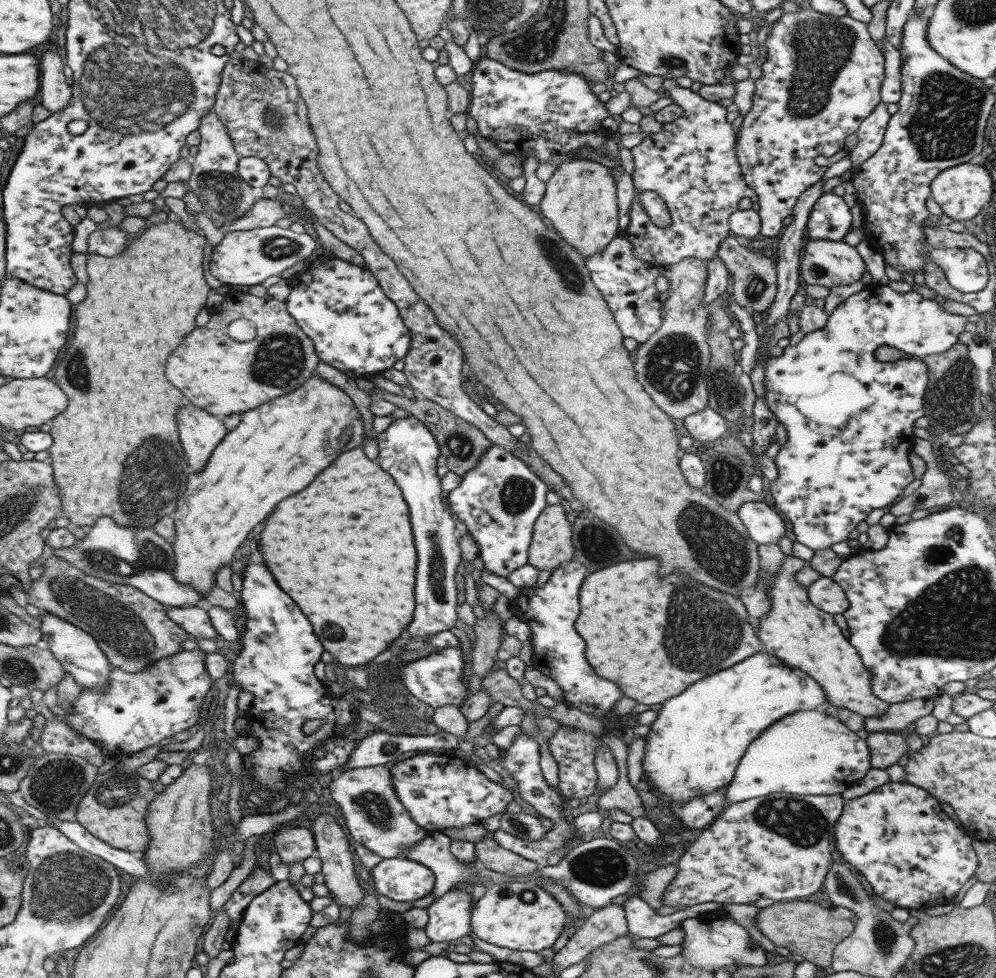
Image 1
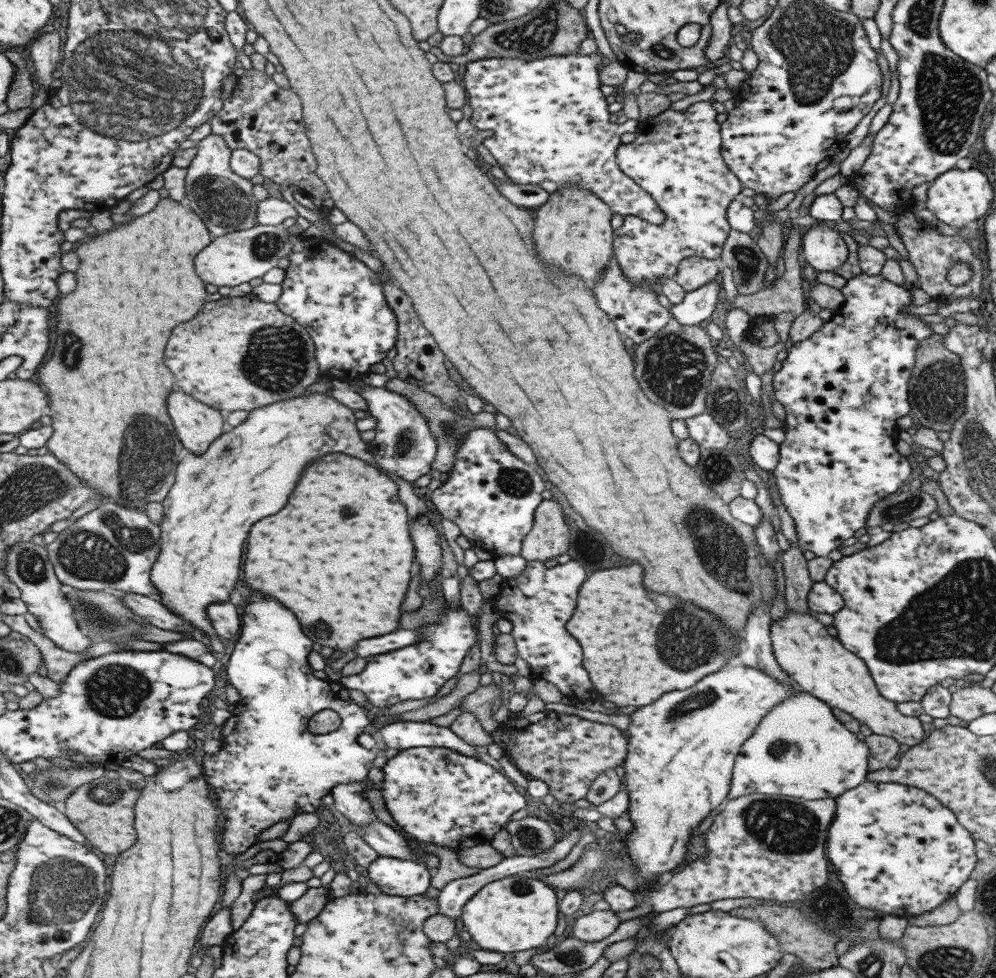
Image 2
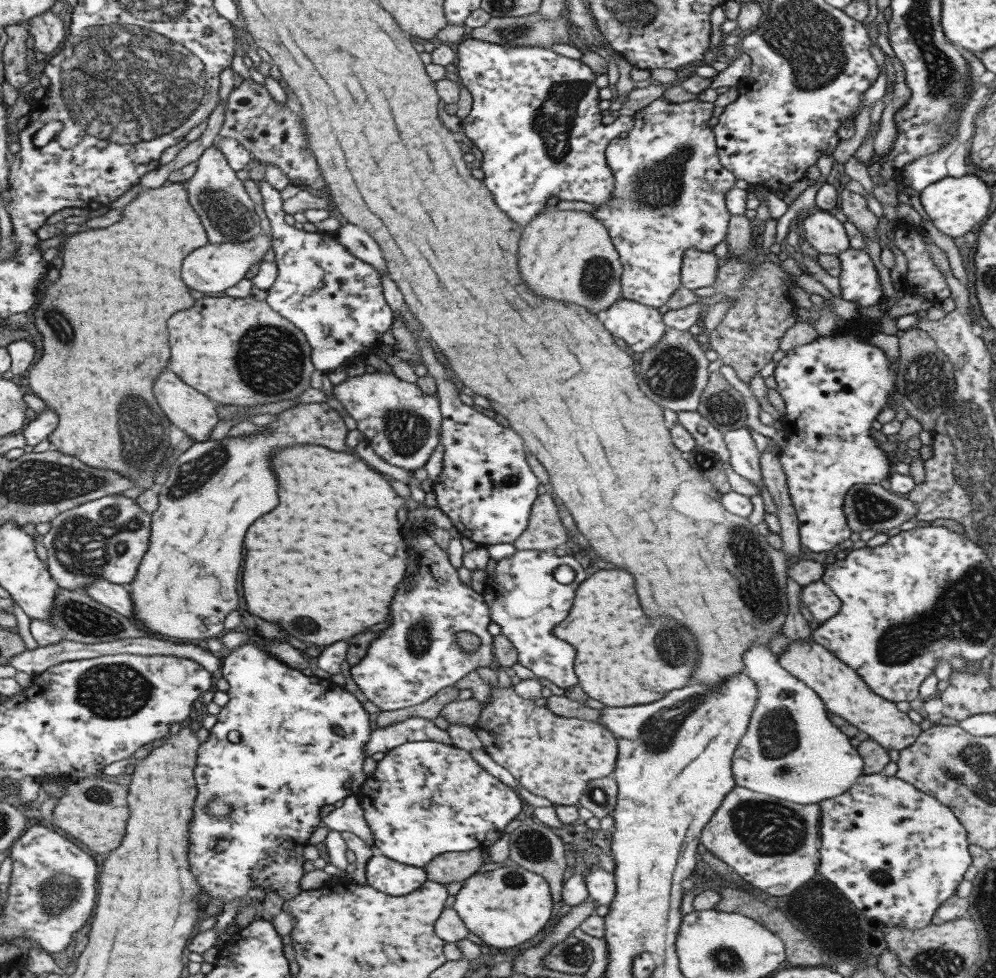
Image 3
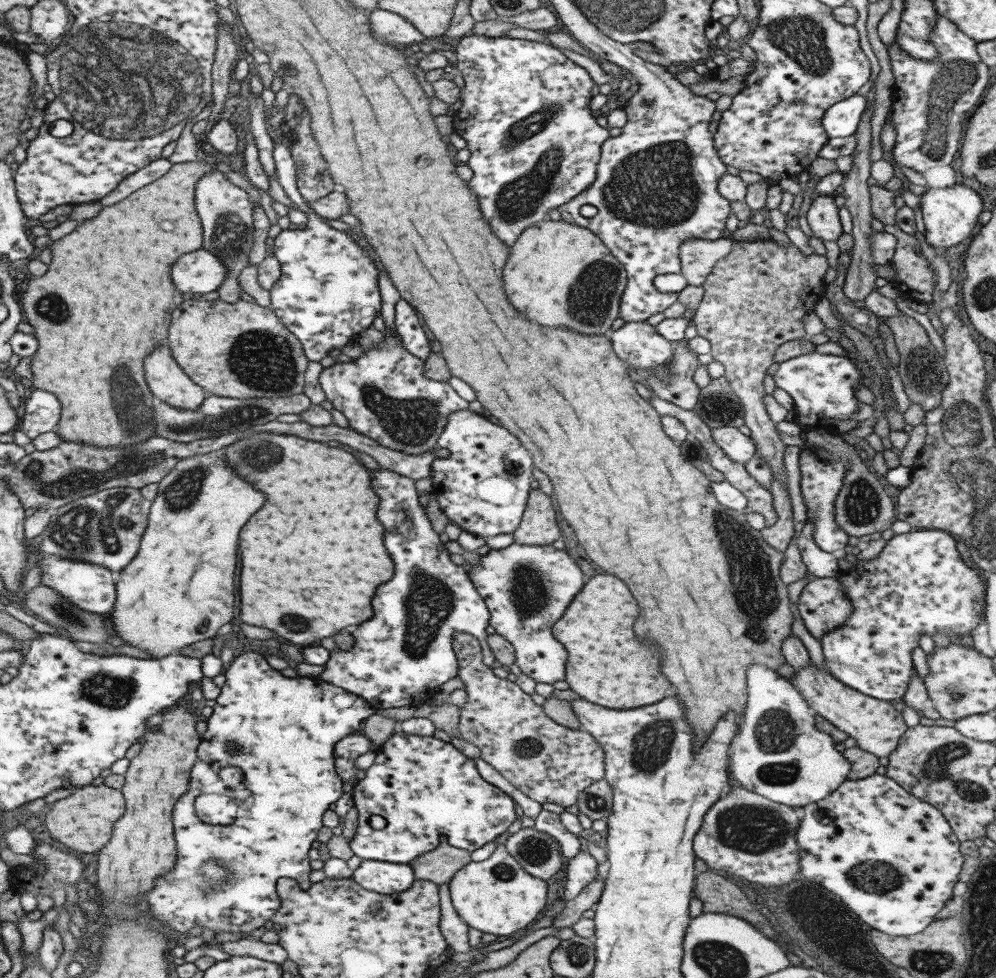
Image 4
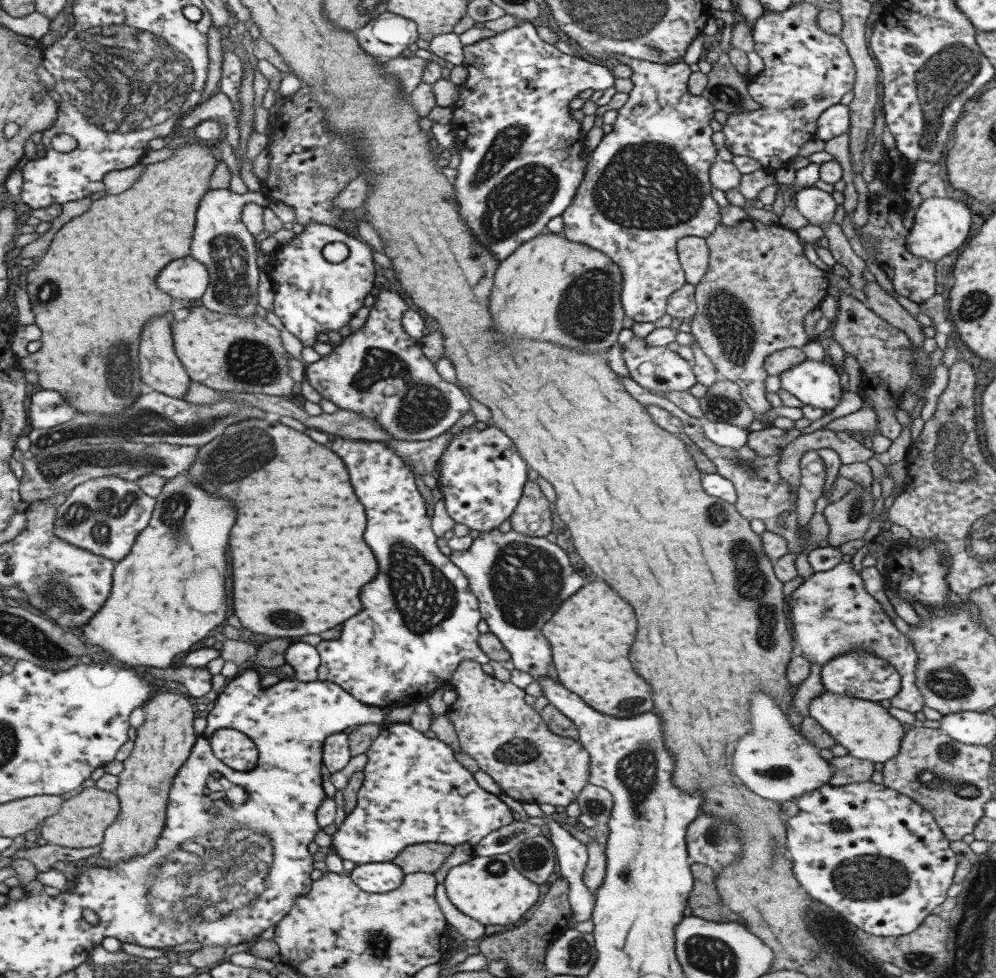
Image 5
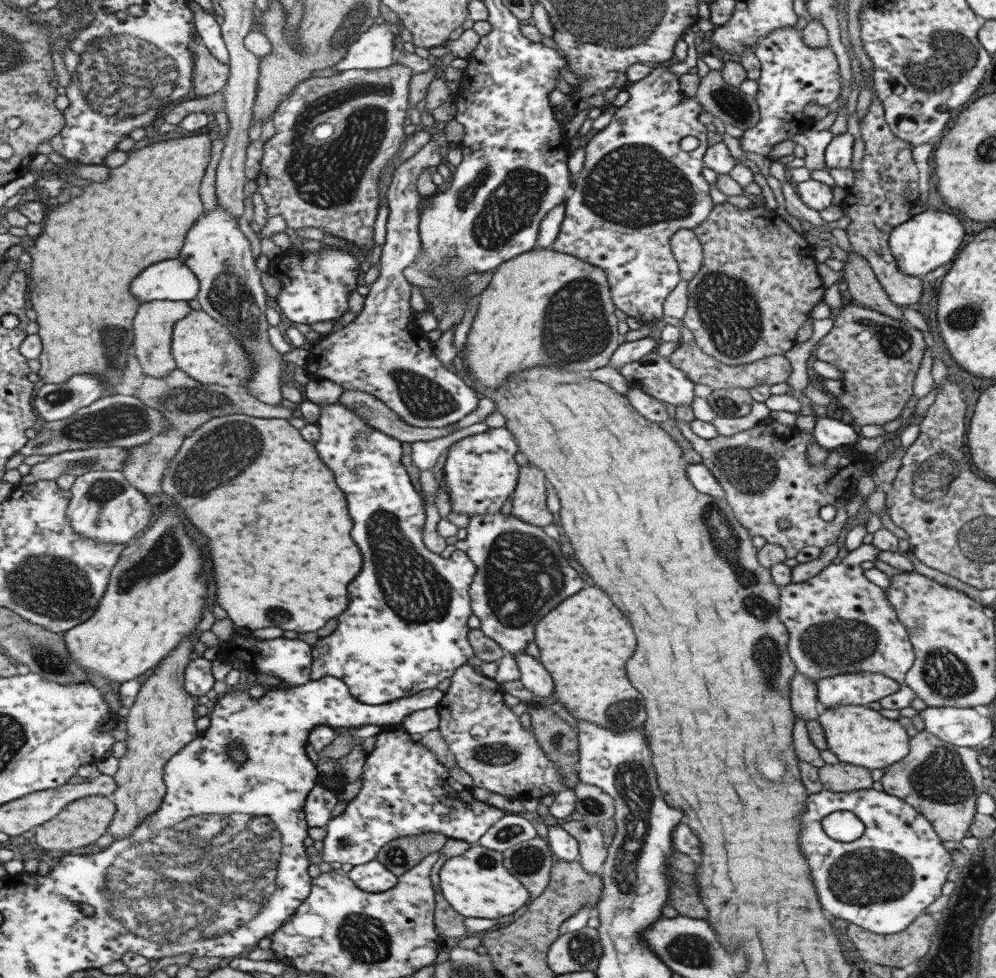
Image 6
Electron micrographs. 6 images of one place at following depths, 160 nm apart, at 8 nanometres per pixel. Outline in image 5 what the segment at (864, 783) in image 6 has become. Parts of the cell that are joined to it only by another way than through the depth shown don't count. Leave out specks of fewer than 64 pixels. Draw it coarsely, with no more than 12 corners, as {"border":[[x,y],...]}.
{"border":[[851,755],[828,762],[831,786],[865,782],[874,771],[873,763]]}

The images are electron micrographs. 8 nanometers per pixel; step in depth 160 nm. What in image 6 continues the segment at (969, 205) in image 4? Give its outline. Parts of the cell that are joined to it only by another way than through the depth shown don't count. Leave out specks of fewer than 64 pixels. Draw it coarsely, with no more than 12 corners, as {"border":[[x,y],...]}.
{"border":[[927,208],[891,229],[896,268],[919,277],[963,240],[955,215]]}

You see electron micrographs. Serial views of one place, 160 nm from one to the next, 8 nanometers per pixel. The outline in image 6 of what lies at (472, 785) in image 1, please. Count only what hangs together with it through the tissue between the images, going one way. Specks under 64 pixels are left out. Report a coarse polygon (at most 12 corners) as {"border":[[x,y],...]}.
{"border":[[384,725],[321,860],[421,833],[475,843],[505,811]]}

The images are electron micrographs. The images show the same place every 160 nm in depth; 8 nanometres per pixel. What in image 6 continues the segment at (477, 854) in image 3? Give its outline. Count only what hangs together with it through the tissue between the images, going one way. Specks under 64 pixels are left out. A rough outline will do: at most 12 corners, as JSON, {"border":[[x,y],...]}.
{"border":[[421,833],[383,844],[374,859],[396,877],[448,838]]}

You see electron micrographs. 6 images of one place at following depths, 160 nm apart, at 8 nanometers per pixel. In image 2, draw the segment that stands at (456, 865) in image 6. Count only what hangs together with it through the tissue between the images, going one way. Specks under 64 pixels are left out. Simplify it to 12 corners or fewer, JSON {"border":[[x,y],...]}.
{"border":[[509,875],[461,907],[483,950],[545,942],[557,896],[539,879]]}

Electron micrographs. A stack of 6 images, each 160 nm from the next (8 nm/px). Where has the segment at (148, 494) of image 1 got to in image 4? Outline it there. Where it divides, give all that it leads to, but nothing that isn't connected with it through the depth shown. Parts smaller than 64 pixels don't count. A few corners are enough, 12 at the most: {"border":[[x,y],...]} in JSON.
{"border":[[175,164],[73,234],[22,298],[57,432],[156,436],[145,358],[202,246]]}

